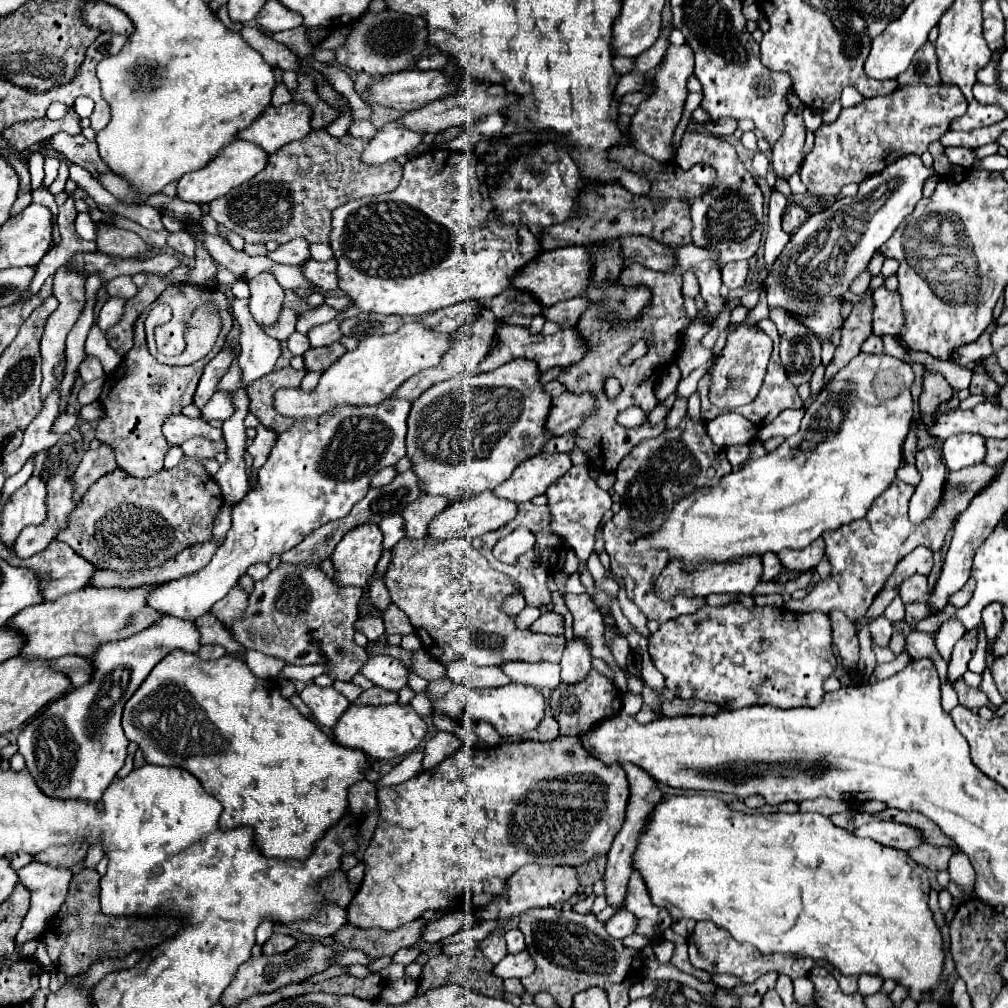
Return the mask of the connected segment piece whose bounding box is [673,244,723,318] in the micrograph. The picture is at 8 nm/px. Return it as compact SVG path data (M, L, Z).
M693 244L685 248L673 248L673 252L677 252L677 268L673 268L673 274L683 276L685 272L693 272L699 280L701 296L707 302L707 310L699 314L709 314L717 318L723 308L723 298L719 294L721 272L717 268L717 254L705 248L697 248Z

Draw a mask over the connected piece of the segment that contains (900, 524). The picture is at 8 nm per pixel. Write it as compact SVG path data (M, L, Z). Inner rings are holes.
M977 464L969 466L957 472L949 474L947 490L941 498L939 508L933 512L929 522L923 522L921 526L913 526L907 520L907 508L909 500L913 494L913 486L895 480L869 508L865 520L855 520L853 524L845 524L845 528L837 528L837 532L825 532L823 540L827 544L825 556L831 562L831 576L827 580L821 580L815 584L815 588L803 598L795 600L791 598L785 602L783 608L791 612L831 612L831 610L841 610L851 622L857 622L859 618L865 616L869 610L873 598L881 592L887 576L893 572L897 562L907 556L911 550L917 546L927 546L933 552L939 552L945 534L955 522L955 518L965 510L965 506L971 502L971 498L981 492L997 474L999 468L991 468L987 464Z

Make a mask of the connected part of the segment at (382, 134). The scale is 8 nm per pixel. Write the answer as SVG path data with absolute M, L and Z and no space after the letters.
M389 122L365 146L363 162L383 164L387 160L393 160L411 152L421 142L423 142L423 132L413 132L409 128L403 128L399 122Z

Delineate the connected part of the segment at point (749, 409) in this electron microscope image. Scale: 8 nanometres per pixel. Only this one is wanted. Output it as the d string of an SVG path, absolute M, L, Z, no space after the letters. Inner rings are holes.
M763 320L761 322L761 330L765 334L769 334L775 342L773 346L773 354L769 360L769 368L767 368L767 380L765 380L765 388L761 388L759 396L753 400L753 404L741 406L737 408L737 412L749 420L755 422L771 423L783 410L787 408L801 408L803 400L797 394L797 388L787 380L785 368L781 364L779 358L779 342L780 336L777 336L777 328L771 320Z

